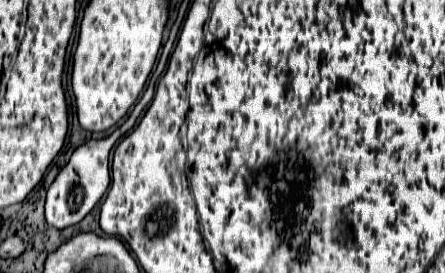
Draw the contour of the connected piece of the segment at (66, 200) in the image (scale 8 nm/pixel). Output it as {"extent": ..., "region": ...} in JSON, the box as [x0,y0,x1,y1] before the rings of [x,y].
{"extent":[46,103,144,229],"region":[[[142,103],[134,105],[133,111],[126,120],[124,125],[118,127],[118,131],[114,131],[108,137],[102,139],[90,139],[88,143],[80,145],[78,149],[74,149],[70,161],[60,169],[60,173],[56,175],[54,183],[50,185],[48,193],[46,193],[46,223],[50,227],[56,229],[64,229],[70,225],[80,223],[90,211],[92,207],[100,201],[100,197],[106,193],[108,183],[110,183],[110,149],[114,147],[114,143],[131,131],[136,125],[137,119],[144,109]]]}

